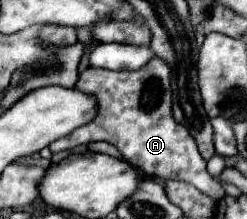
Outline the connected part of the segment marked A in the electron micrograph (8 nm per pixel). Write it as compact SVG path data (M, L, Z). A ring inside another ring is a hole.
M153 56L137 72L111 72L103 68L83 70L75 88L97 100L97 116L91 122L75 128L71 134L55 140L49 150L71 150L79 144L103 140L117 146L117 150L121 150L121 154L131 166L145 170L149 176L179 178L193 184L201 192L213 196L215 200L223 198L225 192L221 184L205 170L205 160L201 158L189 130L185 130L171 114L169 82L169 64L159 56Z

